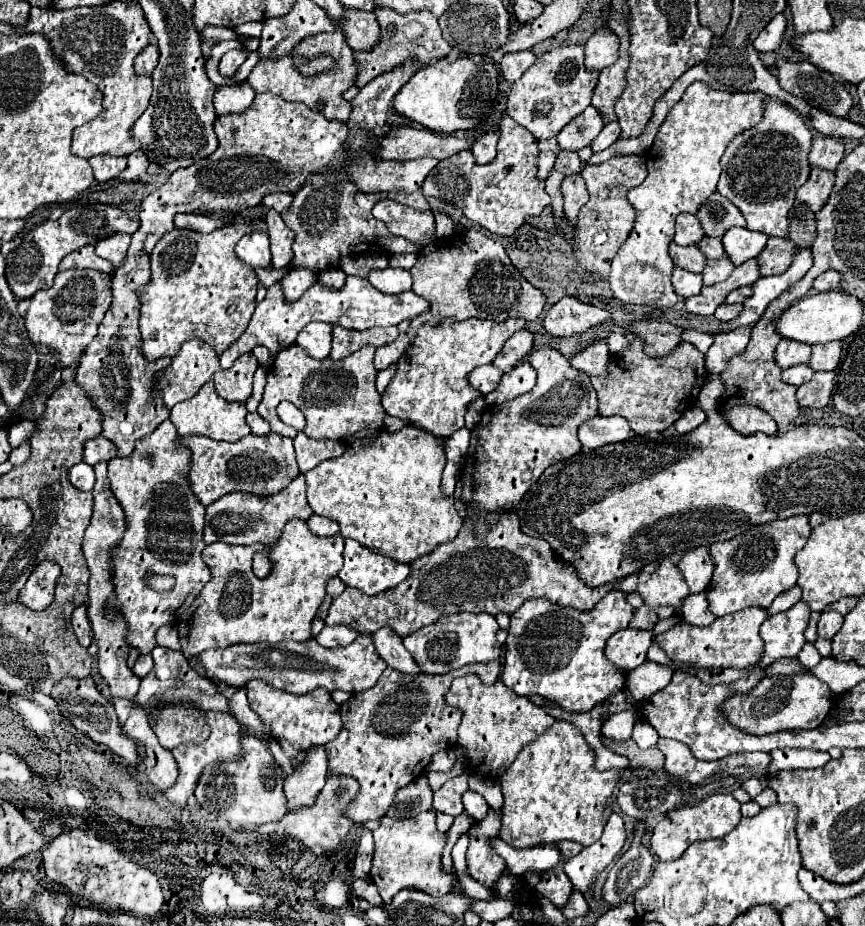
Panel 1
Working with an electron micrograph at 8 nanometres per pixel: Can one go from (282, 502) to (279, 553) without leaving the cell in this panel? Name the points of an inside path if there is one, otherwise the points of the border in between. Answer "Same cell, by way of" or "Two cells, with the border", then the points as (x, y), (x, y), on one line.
Two cells, with the border (268, 549), (273, 547), (279, 541), (280, 536), (284, 531), (284, 526), (288, 522), (290, 522), (291, 519), (299, 518), (307, 521)

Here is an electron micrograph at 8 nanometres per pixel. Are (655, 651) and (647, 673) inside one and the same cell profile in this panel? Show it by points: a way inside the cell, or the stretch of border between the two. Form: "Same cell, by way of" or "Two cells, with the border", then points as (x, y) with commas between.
Two cells, with the border (648, 662), (658, 663), (667, 666), (668, 668), (671, 668), (673, 671), (676, 672)

